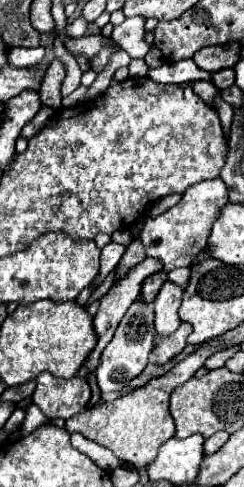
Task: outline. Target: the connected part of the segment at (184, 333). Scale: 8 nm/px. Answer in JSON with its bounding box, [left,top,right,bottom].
[154,324,192,364]

